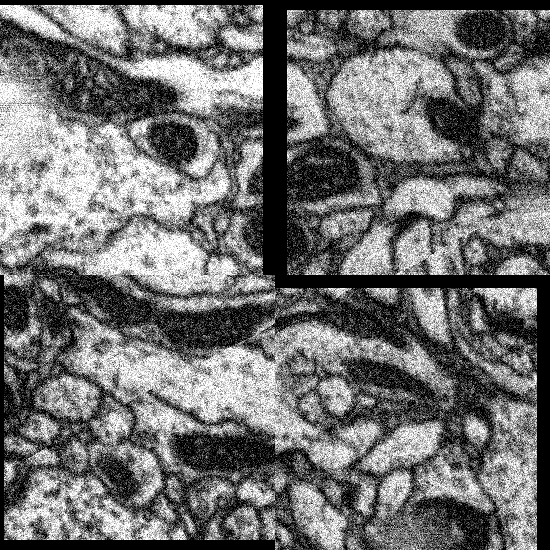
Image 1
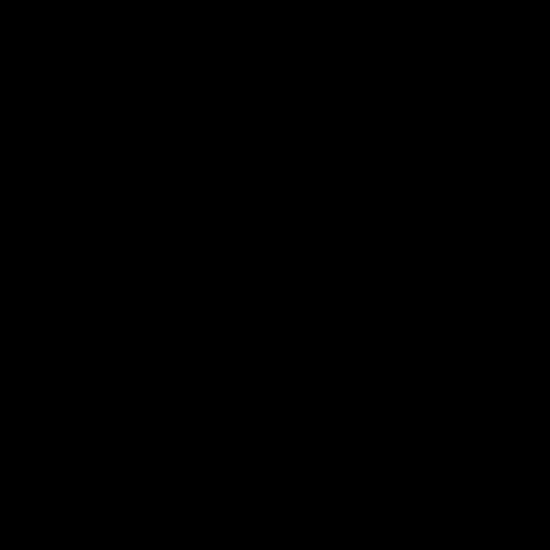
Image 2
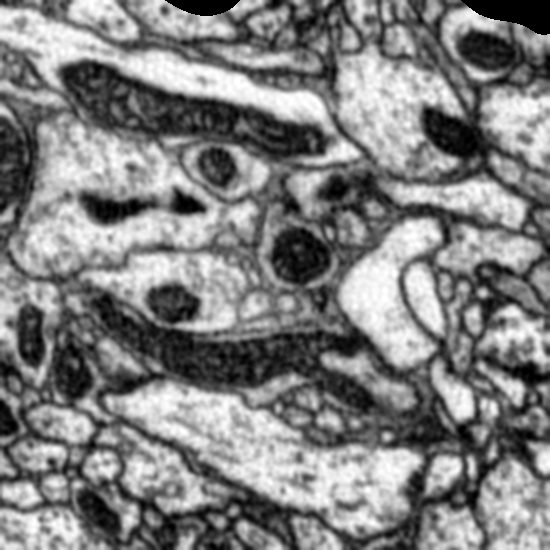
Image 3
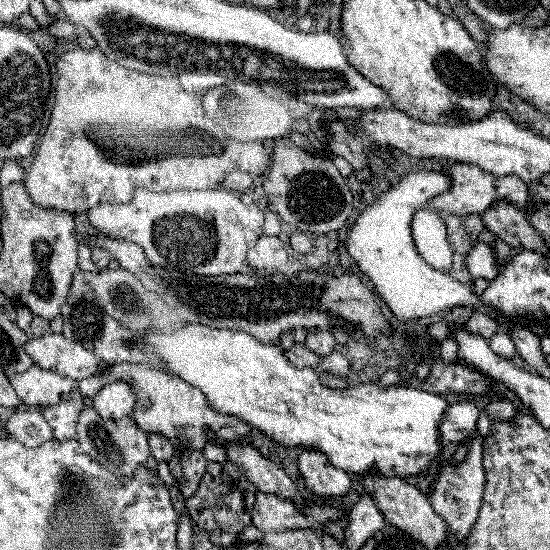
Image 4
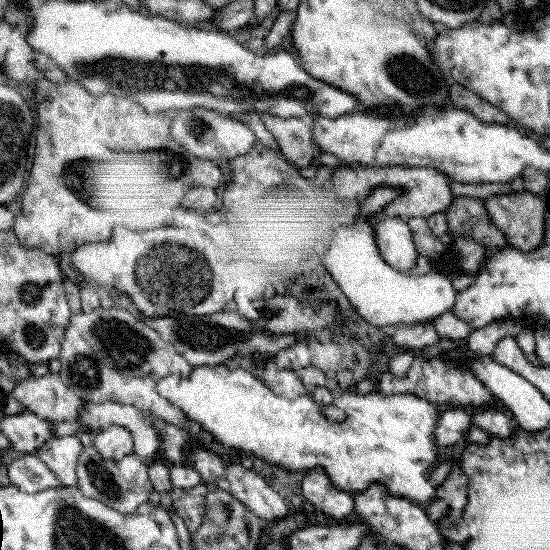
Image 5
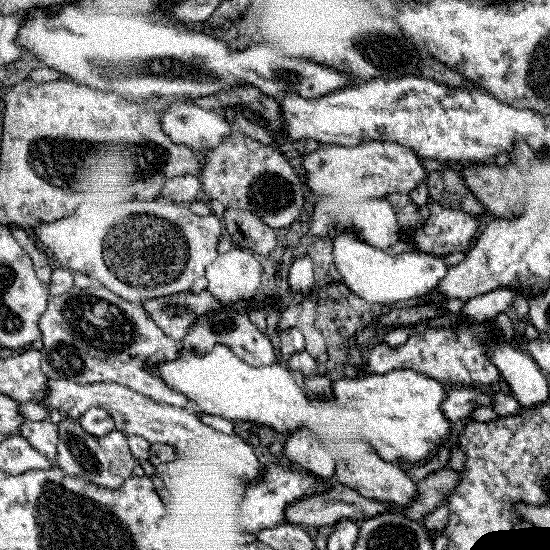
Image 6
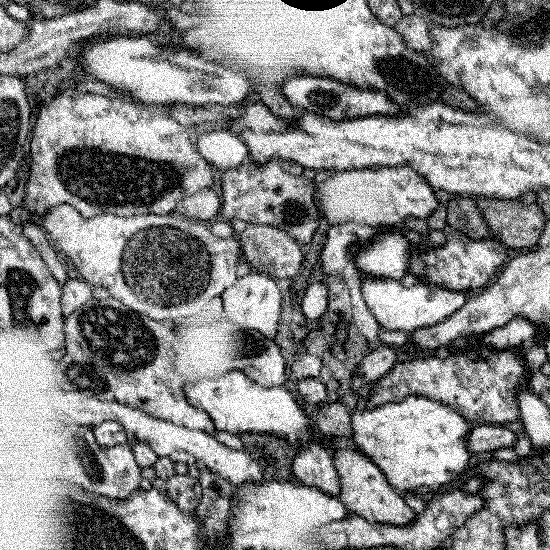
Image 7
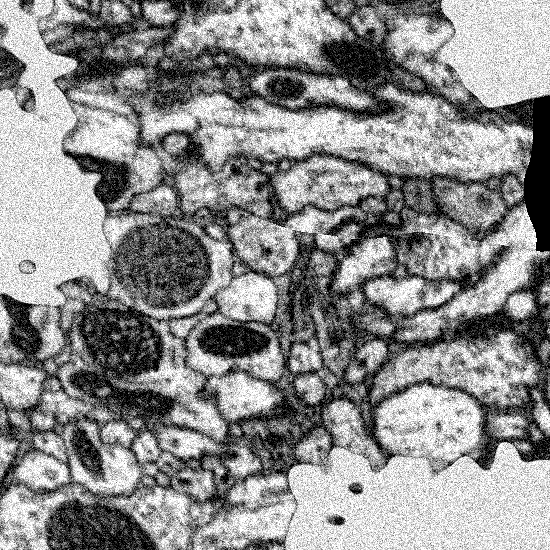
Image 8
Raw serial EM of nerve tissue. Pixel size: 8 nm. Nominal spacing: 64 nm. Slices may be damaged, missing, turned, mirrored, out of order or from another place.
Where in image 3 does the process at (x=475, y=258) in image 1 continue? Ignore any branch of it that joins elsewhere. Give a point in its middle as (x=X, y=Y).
(x=445, y=282)

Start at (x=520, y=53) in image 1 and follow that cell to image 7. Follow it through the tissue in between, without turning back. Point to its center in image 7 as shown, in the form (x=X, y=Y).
(x=496, y=13)

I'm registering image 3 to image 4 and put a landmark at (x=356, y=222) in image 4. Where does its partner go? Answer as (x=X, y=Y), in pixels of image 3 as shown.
(x=342, y=279)

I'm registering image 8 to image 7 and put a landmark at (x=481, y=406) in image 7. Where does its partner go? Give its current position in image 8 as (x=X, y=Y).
(x=483, y=391)

